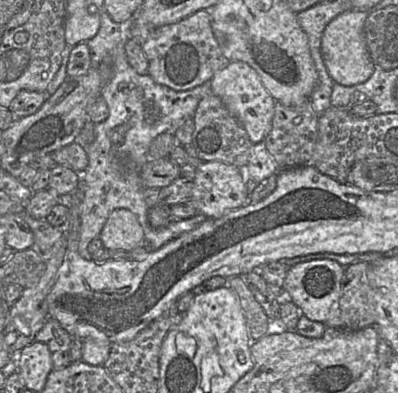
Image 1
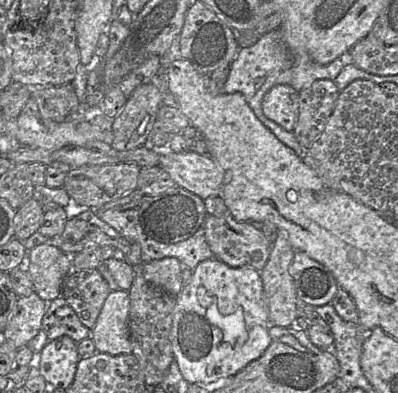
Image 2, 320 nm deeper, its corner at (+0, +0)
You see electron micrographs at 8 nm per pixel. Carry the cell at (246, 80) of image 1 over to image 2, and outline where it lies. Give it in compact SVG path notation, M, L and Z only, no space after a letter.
M273 86L262 100L264 115L287 131L293 131L299 113L299 93L292 86Z

